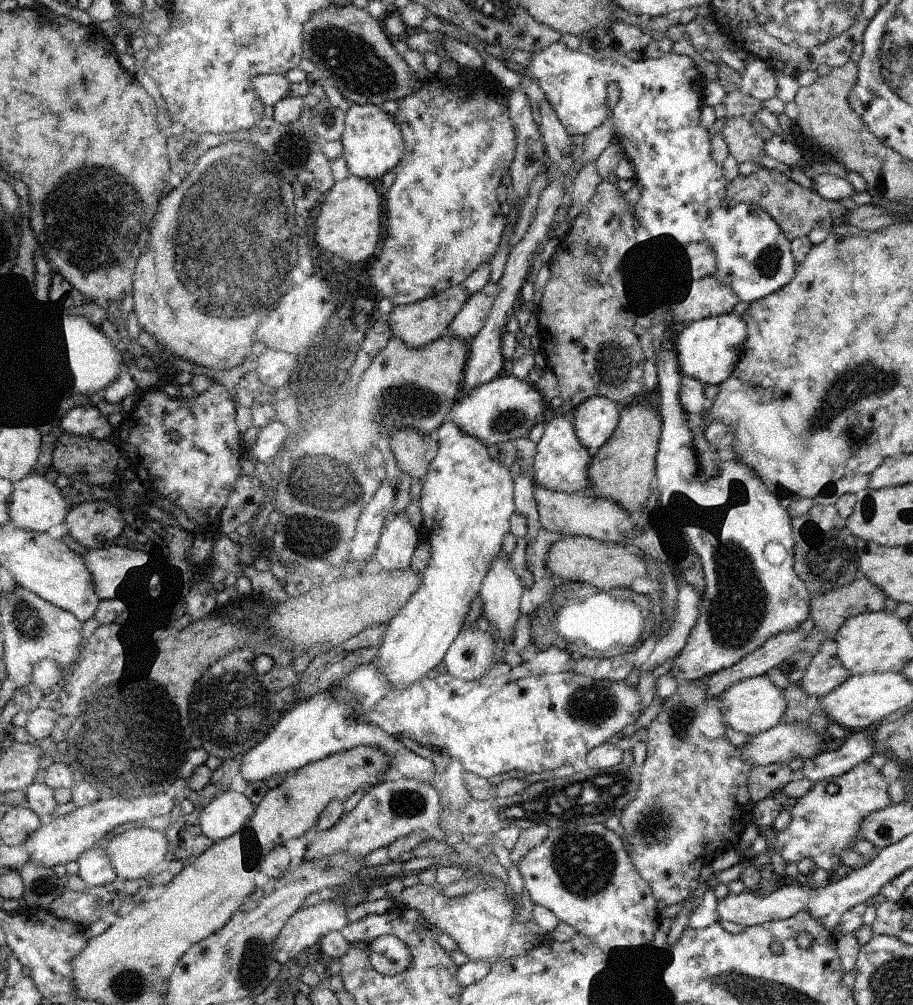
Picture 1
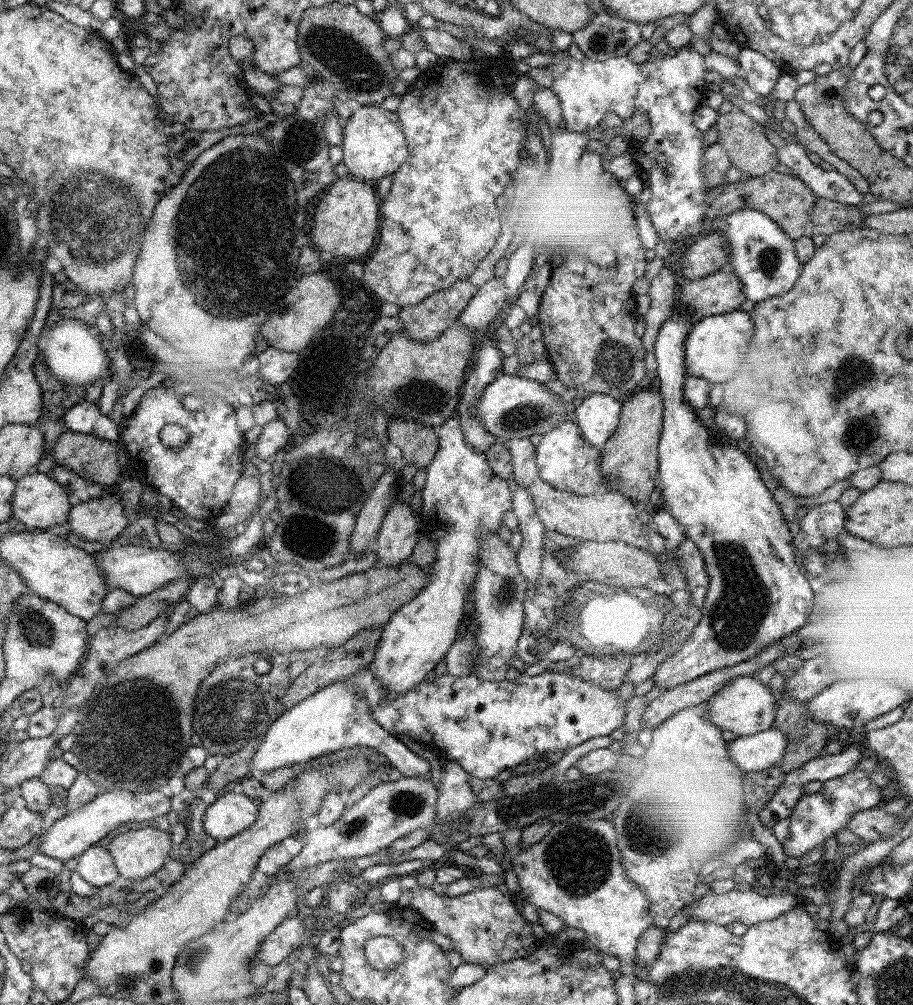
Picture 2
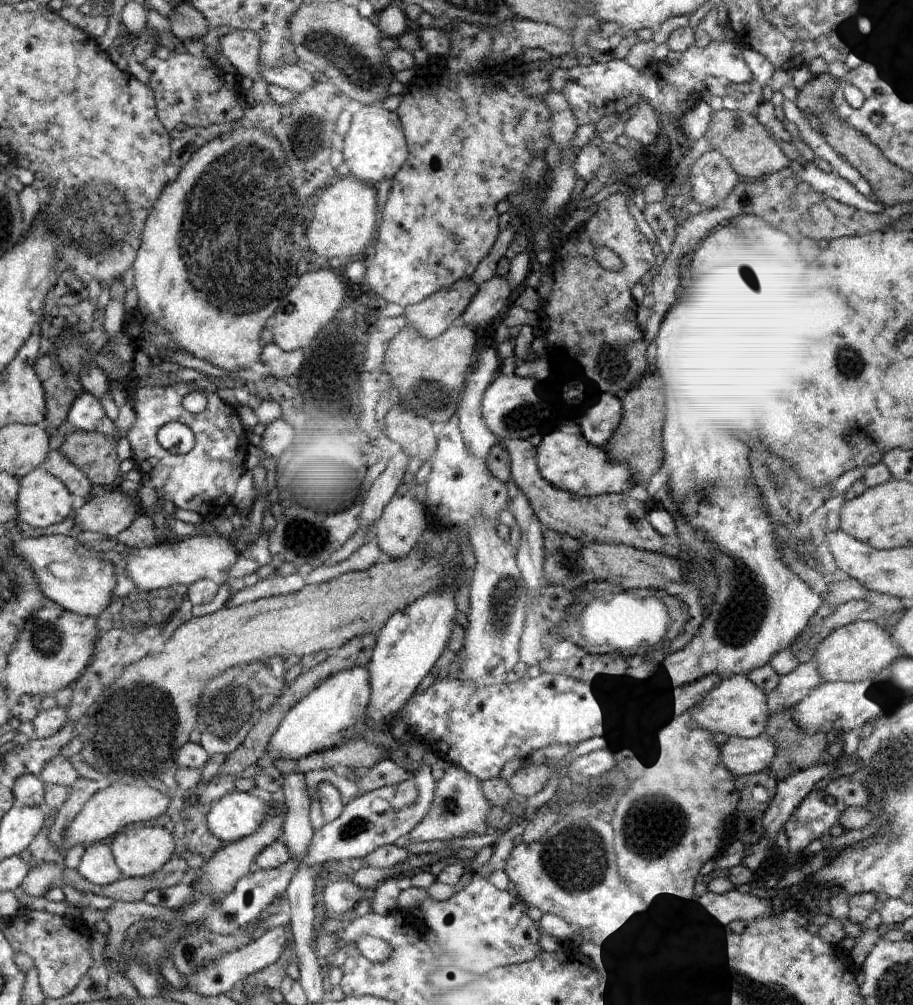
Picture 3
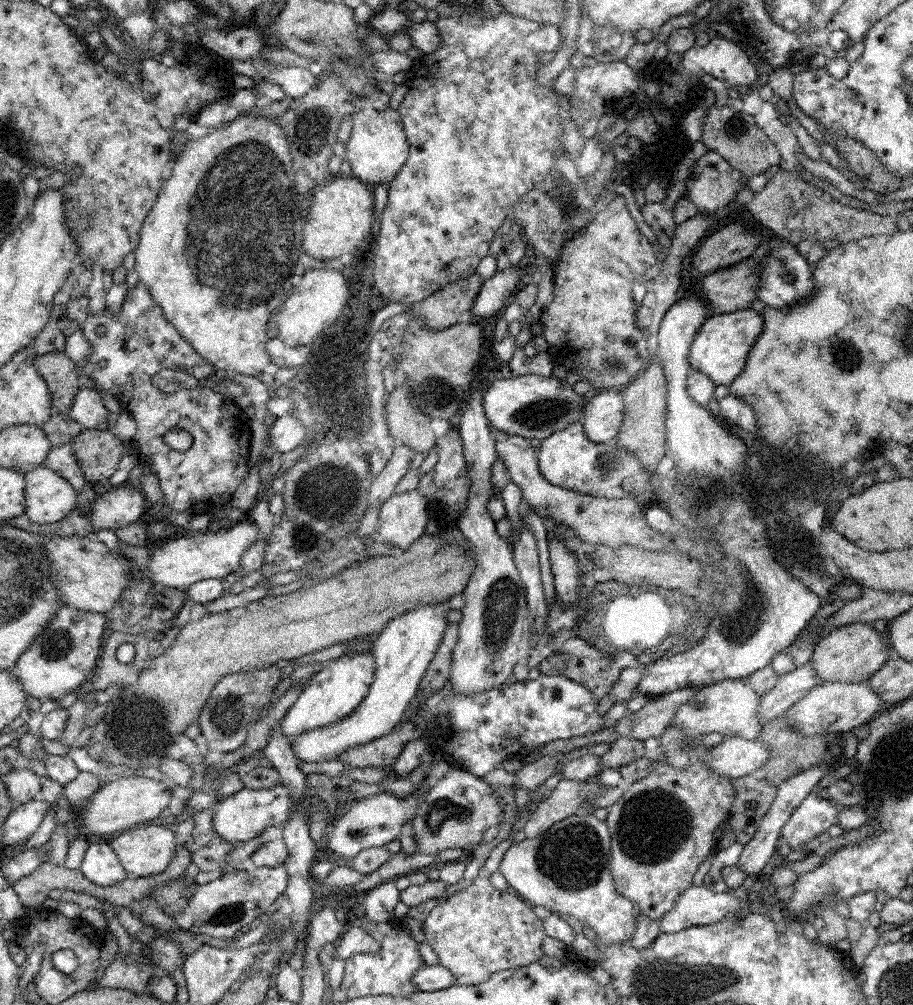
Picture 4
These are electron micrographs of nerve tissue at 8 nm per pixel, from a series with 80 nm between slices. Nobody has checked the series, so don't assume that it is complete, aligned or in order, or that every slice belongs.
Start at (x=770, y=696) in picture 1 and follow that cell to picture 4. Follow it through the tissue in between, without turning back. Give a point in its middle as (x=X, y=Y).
(x=732, y=708)

